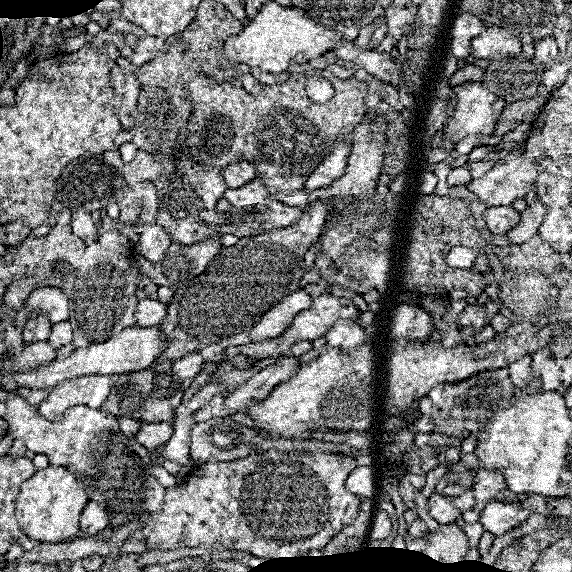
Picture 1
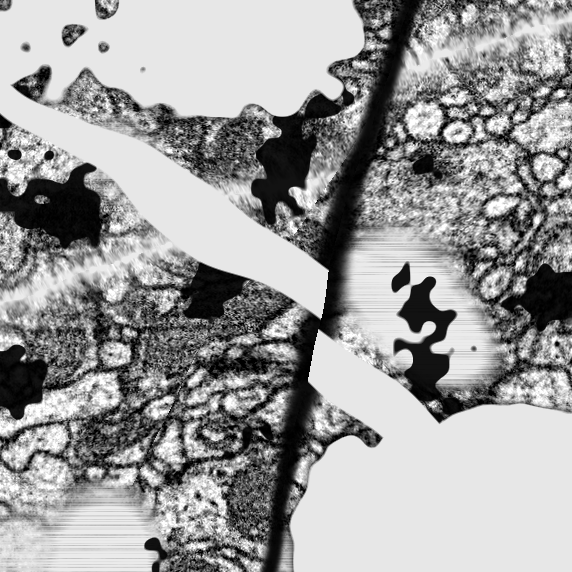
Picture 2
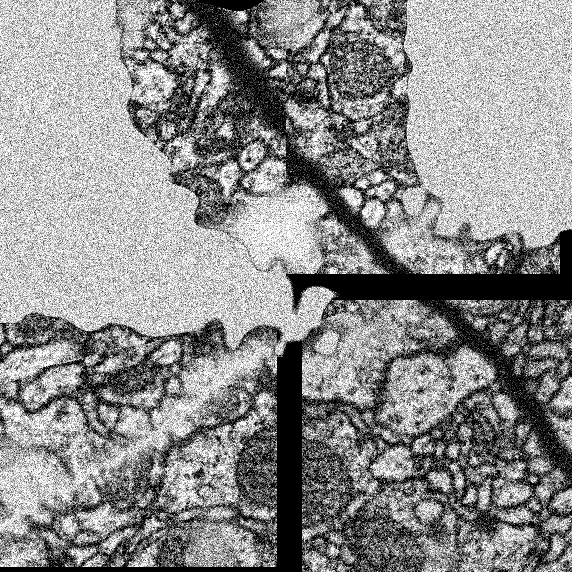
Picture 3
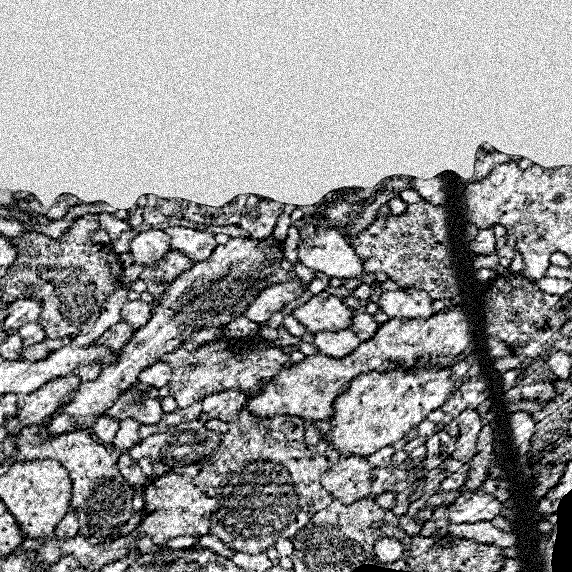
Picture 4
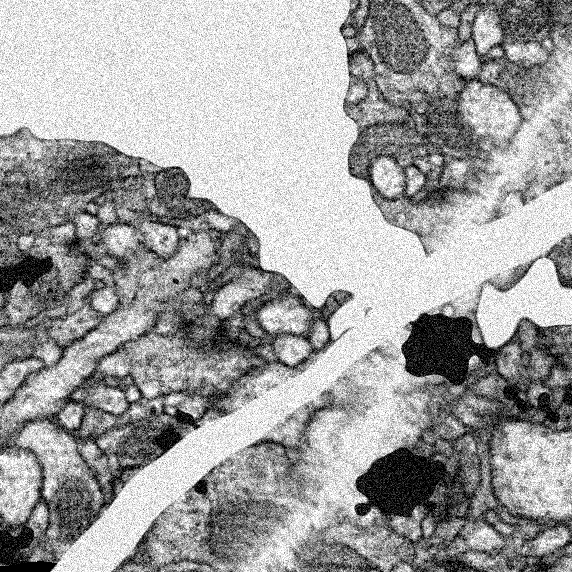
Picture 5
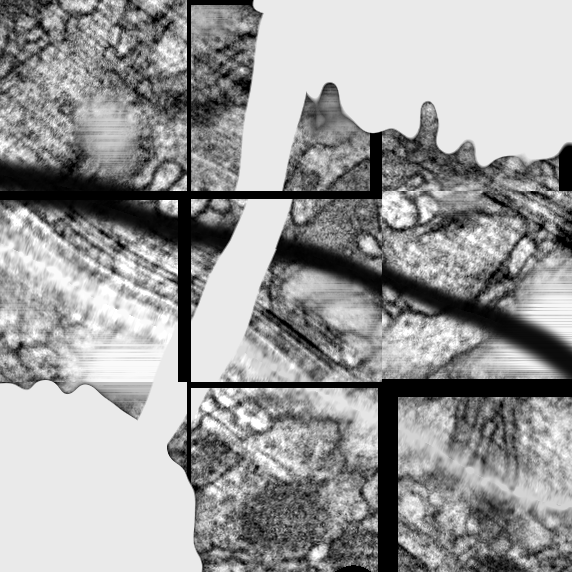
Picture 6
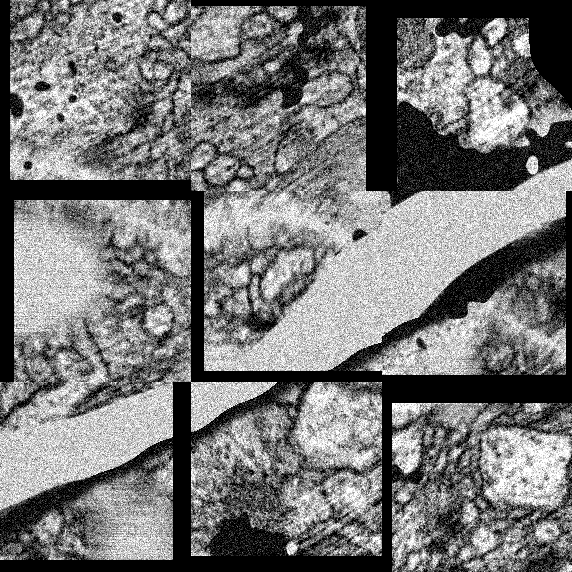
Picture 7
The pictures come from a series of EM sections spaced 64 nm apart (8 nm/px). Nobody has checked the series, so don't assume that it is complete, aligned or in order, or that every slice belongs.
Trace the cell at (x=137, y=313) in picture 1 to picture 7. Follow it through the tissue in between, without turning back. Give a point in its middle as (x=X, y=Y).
(x=158, y=323)

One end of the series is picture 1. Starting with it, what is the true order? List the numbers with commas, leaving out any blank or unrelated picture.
1, 2, 3, 4, 5, 6, 7

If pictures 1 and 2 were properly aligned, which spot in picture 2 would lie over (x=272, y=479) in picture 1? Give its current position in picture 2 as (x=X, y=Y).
(x=263, y=479)

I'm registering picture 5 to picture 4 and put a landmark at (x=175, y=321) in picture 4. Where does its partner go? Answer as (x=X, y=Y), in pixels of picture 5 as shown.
(x=140, y=312)

